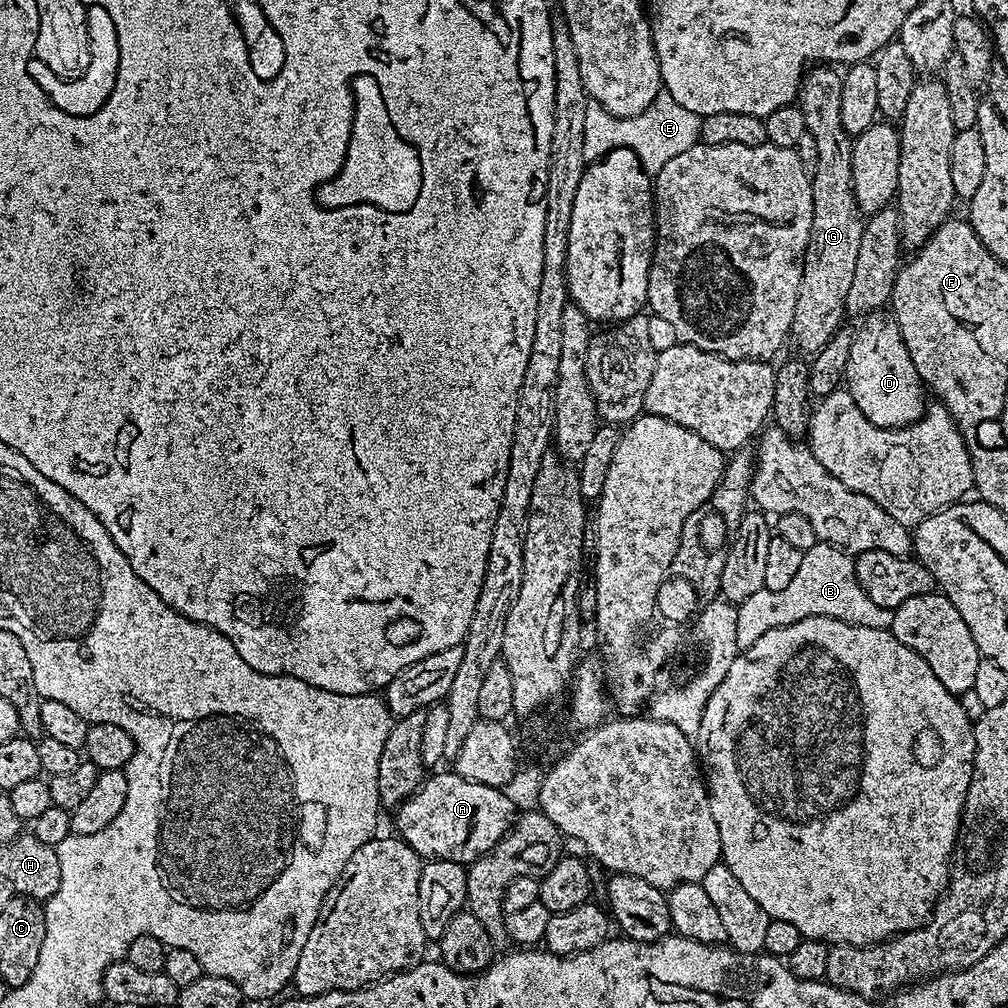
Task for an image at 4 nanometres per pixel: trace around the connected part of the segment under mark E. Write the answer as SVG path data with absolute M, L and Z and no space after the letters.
M667 94L656 96L651 106L637 116L615 116L607 112L597 100L589 100L586 106L586 130L582 133L582 154L585 161L595 162L616 148L629 148L634 150L634 154L639 158L644 171L648 173L649 177L654 178L662 170L662 166L666 166L666 162L670 162L670 158L678 158L678 154L682 154L685 150L690 150L694 145L701 143L701 119L701 116L694 114L692 108L678 106L678 102L674 102L674 98Z

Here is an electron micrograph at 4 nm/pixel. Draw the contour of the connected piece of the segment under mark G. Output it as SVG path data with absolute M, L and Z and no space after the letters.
M812 66L805 71L798 93L798 107L806 118L806 130L818 146L818 166L811 173L813 222L790 333L791 343L796 343L807 354L822 351L845 321L846 294L853 281L859 238L865 223L856 204L851 176L853 137L842 126L843 81L843 75L835 67Z

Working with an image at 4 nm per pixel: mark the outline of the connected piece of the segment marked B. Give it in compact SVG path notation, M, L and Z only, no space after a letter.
M818 542L810 550L804 552L801 564L798 565L798 571L794 578L782 590L770 590L764 587L758 590L758 594L750 594L738 605L738 646L741 650L754 646L766 630L778 630L782 626L790 626L794 622L802 622L811 616L825 616L841 620L854 626L870 626L871 628L891 629L894 622L894 611L890 608L878 606L878 602L873 602L870 594L862 590L862 586L856 577L856 561L844 549L836 547L835 544L825 544Z

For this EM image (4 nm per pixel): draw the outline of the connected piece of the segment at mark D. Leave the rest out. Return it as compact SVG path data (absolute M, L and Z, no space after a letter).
M879 310L871 312L855 325L854 342L850 342L850 358L846 358L846 370L842 377L843 387L854 398L854 408L862 410L866 418L874 426L883 428L904 428L913 424L924 415L926 407L926 385L921 380L918 370L914 370L914 361L910 359L910 350L906 350L906 342L902 342L902 334L898 330L898 322L891 311Z

